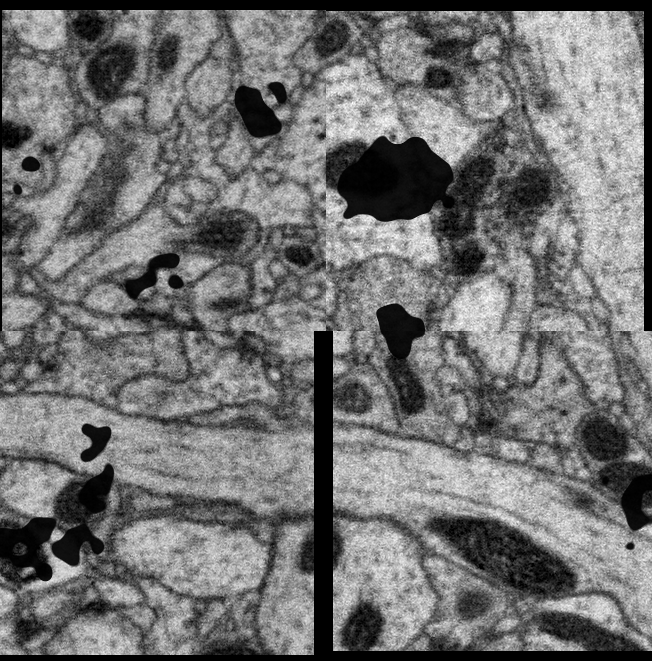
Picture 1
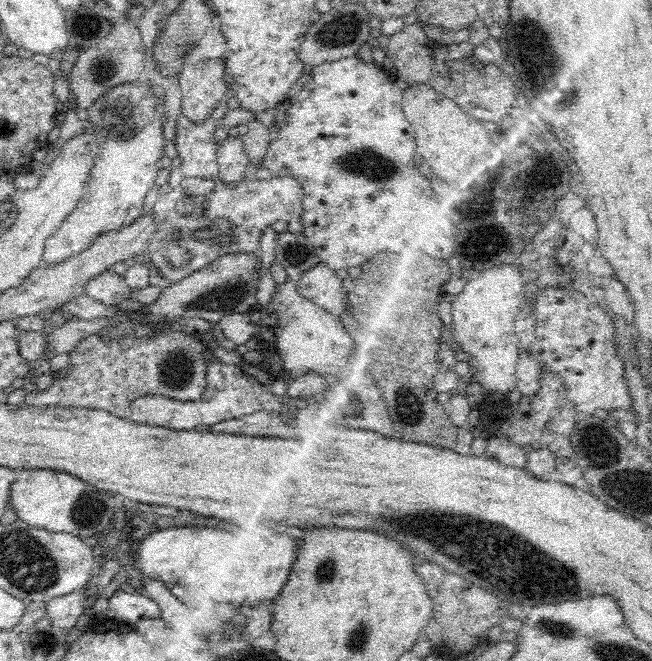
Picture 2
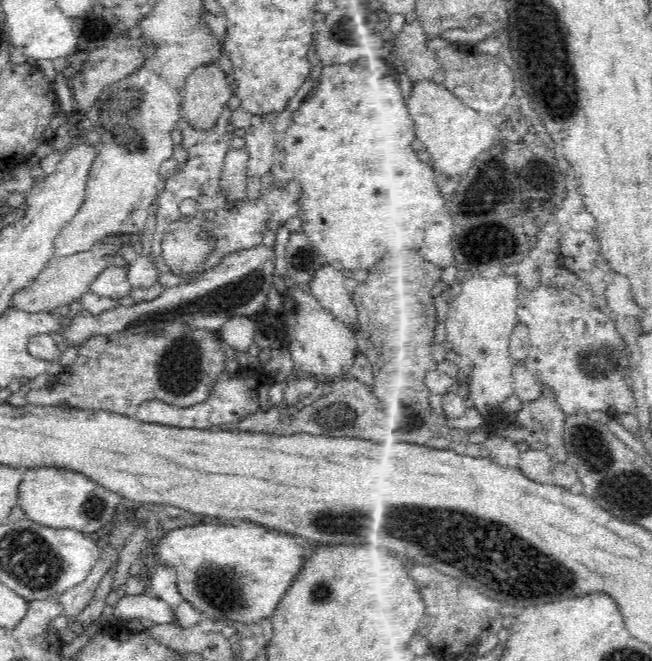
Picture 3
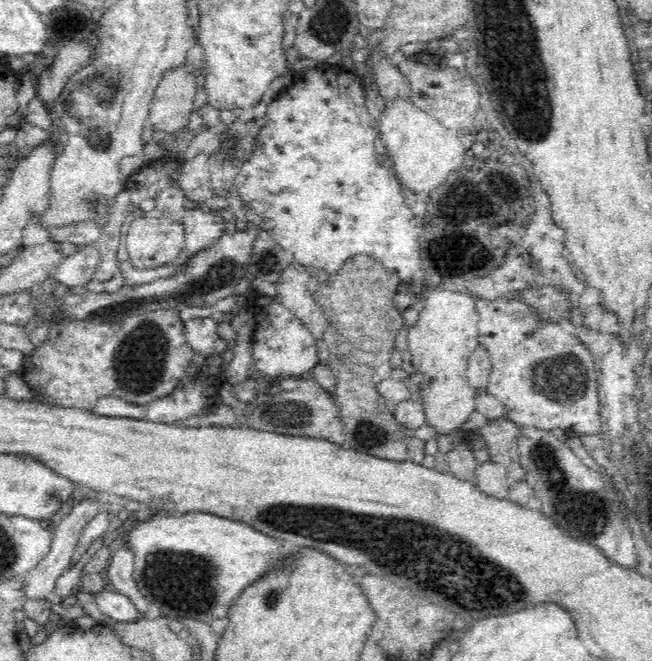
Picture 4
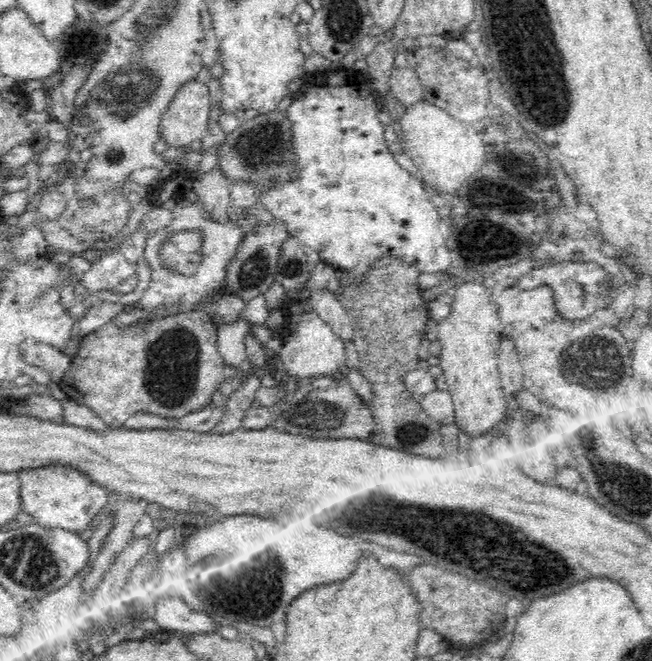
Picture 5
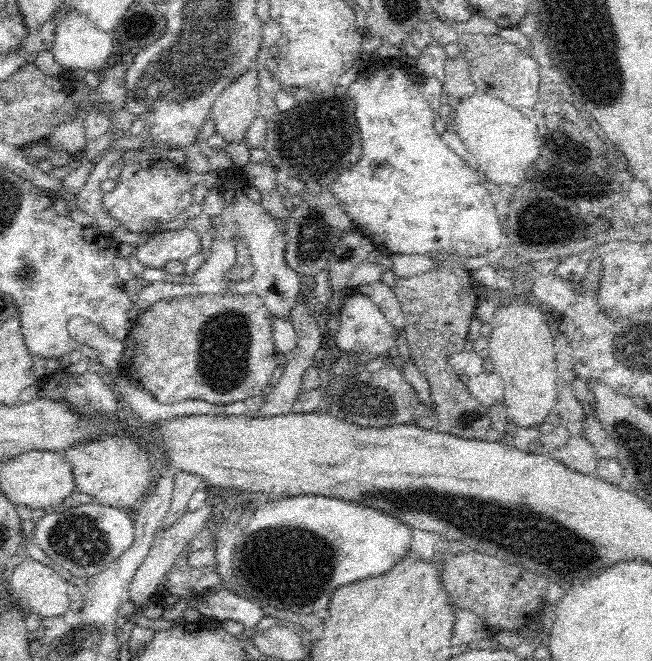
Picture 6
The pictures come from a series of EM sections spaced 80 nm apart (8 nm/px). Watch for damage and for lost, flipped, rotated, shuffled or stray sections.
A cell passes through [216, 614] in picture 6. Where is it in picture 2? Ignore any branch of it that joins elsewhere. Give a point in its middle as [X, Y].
[128, 609]

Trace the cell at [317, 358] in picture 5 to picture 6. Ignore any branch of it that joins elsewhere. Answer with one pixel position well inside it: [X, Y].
[363, 330]

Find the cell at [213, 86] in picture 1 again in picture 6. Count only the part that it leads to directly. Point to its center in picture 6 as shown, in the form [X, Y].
[238, 107]

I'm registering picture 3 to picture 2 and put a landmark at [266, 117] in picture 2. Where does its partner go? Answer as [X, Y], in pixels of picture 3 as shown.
[270, 117]

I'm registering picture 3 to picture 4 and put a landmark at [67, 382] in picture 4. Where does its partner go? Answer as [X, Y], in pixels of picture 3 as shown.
[107, 391]

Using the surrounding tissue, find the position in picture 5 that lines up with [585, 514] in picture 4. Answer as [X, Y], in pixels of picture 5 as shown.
[634, 491]

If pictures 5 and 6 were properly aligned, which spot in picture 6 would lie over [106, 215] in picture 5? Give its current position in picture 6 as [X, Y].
[158, 196]

